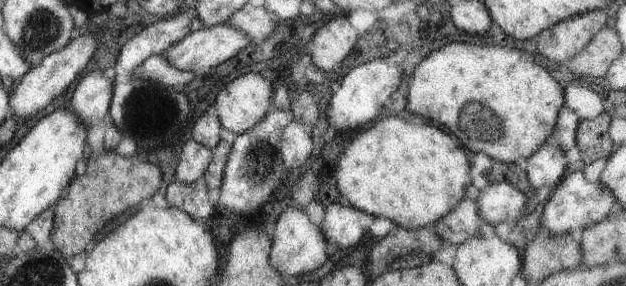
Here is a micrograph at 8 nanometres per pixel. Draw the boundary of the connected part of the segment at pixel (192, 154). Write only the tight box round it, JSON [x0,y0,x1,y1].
[173,139,212,184]

